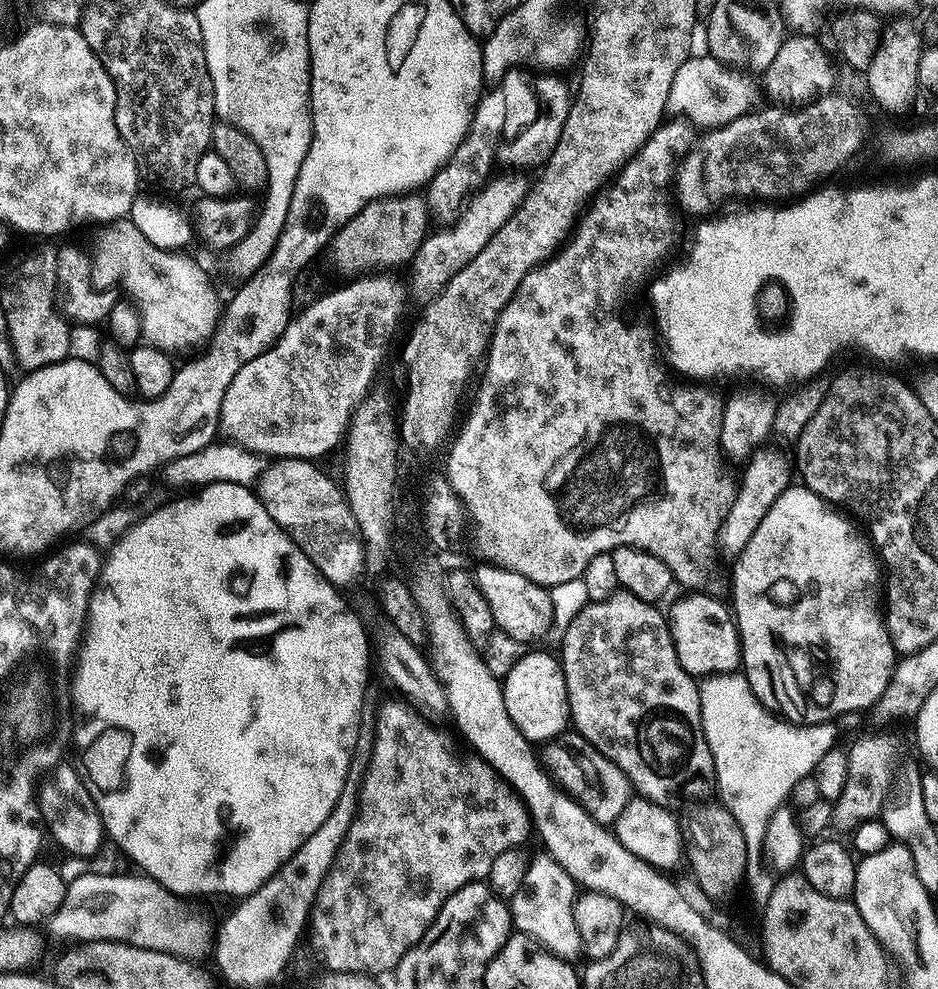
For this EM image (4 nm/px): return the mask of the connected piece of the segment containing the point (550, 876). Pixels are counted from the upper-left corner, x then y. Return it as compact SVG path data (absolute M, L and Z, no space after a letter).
M545 852L538 854L529 861L526 877L517 893L509 899L512 922L517 933L534 938L546 951L572 962L584 950L582 938L578 934L578 922L574 922L578 886L552 856Z

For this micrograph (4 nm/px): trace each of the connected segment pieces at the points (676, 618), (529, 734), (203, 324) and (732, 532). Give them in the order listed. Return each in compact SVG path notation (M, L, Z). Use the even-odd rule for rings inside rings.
M696 590L691 594L684 594L688 596L684 596L681 600L676 600L672 604L672 609L667 609L666 615L668 617L668 629L670 630L670 634L672 635L672 645L674 646L674 650L678 654L678 662L683 666L686 671L689 672L692 676L697 678L703 678L705 676L709 676L711 674L715 674L718 672L733 672L736 669L741 667L742 661L740 659L740 635L736 633L736 622L730 611L729 605L727 603L724 604L720 600L715 600L714 597L708 596L712 594L705 594L703 591Z
M525 651L510 674L502 677L504 702L514 726L530 742L547 742L561 735L569 727L568 695L562 666L555 655L548 652Z
M112 222L96 236L96 249L91 250L90 256L94 261L95 271L104 282L117 280L124 287L127 299L140 316L140 335L155 348L163 352L177 354L187 348L203 349L215 337L217 325L222 315L222 300L216 297L216 288L208 281L208 276L191 260L184 256L183 251L160 248L150 242L131 222Z
M757 450L752 453L747 461L748 469L744 472L744 484L736 489L736 497L726 514L726 518L720 527L719 543L729 552L732 558L740 555L740 551L750 542L750 537L754 535L754 530L758 530L758 522L766 518L766 510L774 506L774 502L783 494L794 480L794 464L780 452L763 452Z

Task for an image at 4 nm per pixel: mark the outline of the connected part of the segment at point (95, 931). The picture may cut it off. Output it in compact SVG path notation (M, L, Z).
M84 872L81 876L71 877L68 880L68 889L66 890L66 898L62 902L62 906L52 915L48 926L54 931L58 932L62 936L68 938L74 938L73 940L78 942L87 942L90 940L116 940L119 944L129 944L130 946L138 946L139 948L145 948L146 950L158 950L159 952L172 952L176 956L182 957L199 957L199 952L204 952L213 947L214 936L208 933L208 924L200 916L179 916L178 913L172 912L172 903L174 903L174 897L172 893L158 883L157 880L152 879L151 876L143 874L135 874L136 876L107 876L104 872Z

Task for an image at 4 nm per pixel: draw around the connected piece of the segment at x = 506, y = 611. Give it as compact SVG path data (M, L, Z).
M487 562L475 569L476 585L478 590L490 602L490 614L494 618L496 628L501 632L510 634L518 642L525 646L532 646L535 640L540 640L551 628L554 628L553 613L551 608L551 594L549 589L540 584L530 582L522 574L514 574L514 570L498 568L495 564Z

